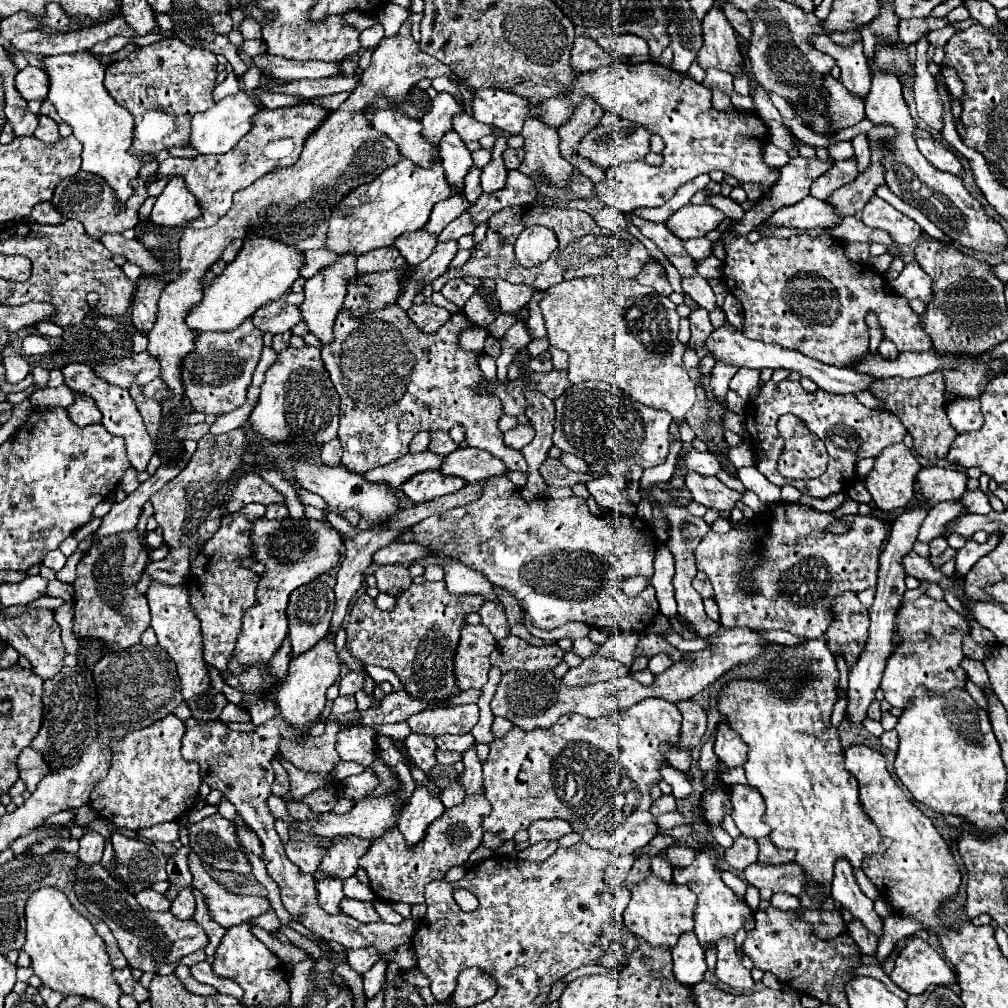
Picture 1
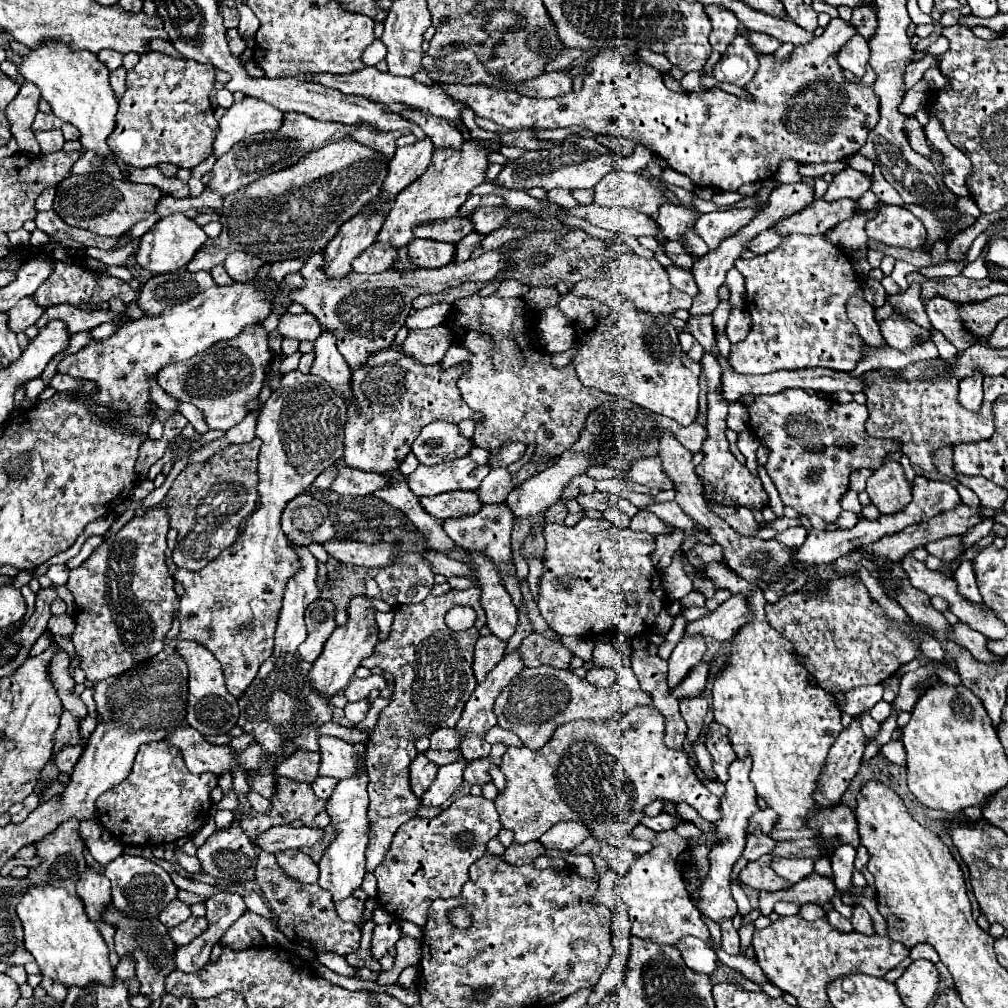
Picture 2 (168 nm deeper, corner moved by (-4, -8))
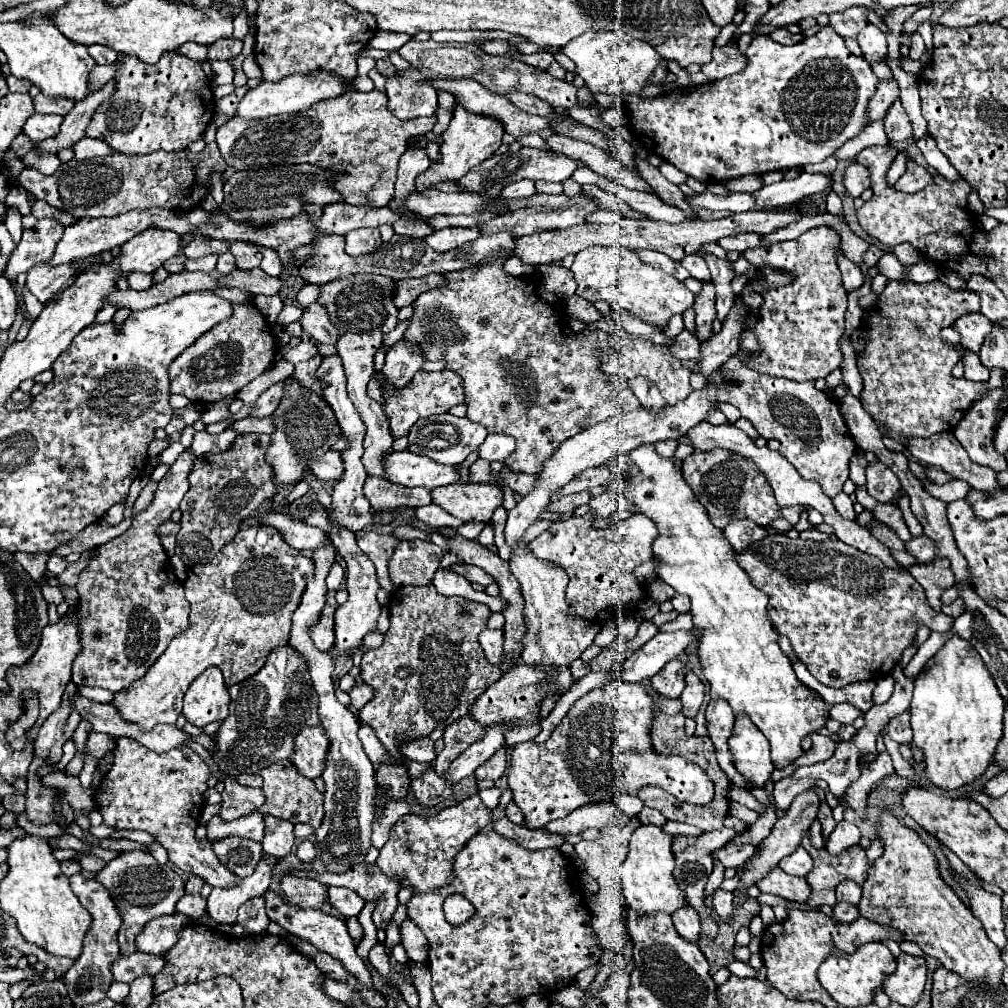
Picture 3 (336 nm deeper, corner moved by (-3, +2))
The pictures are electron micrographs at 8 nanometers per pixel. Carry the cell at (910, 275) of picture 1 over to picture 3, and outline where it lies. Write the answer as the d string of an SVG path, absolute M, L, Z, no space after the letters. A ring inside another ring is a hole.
M965 313L951 327L961 335L961 345L967 347L969 351L977 353L983 339L987 337L987 333L991 333L993 323L983 313Z

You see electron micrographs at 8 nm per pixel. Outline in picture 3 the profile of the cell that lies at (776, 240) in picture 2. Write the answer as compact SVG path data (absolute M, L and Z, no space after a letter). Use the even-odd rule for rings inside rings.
M737 233L737 235L731 235L731 237L723 237L719 241L719 245L725 251L739 251L739 253L743 253L745 249L759 247L761 239L763 239L763 235L757 235L757 233Z

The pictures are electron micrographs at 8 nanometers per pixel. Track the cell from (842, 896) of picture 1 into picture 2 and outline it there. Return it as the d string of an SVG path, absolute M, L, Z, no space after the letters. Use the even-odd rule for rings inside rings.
M840 843L836 851L832 851L832 873L834 873L834 883L838 887L838 895L842 897L848 887L852 887L852 871L854 871L854 857L856 857L856 847L850 843Z

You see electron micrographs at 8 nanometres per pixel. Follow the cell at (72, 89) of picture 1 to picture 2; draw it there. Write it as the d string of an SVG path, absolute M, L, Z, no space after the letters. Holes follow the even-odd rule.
M44 39L42 47L32 49L30 53L22 55L18 73L26 81L36 83L42 99L48 101L56 117L78 127L78 131L82 133L80 143L84 149L92 149L98 155L112 153L106 139L112 133L118 103L108 83L108 69L104 67L104 63L98 61L96 55L92 55L90 51L70 49L66 41Z

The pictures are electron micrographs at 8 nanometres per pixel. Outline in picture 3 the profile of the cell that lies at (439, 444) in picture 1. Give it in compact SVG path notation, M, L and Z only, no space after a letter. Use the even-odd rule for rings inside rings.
M451 413L419 419L407 435L409 451L413 451L417 455L425 455L425 457L439 461L439 463L449 463L449 465L463 463L465 457L485 441L485 437L487 437L487 431L481 425L469 421L467 417L461 417L461 419L453 417Z

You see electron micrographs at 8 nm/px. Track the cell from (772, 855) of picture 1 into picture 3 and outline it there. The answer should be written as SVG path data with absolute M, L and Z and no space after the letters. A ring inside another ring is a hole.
M799 847L795 853L783 857L783 861L779 861L779 867L789 873L789 875L797 875L797 877L805 877L811 869L813 869L813 859L807 853L807 849Z

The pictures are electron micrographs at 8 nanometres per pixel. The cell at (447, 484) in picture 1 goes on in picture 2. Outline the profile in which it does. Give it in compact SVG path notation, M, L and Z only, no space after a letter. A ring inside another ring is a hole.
M472 491L444 493L444 495L420 499L420 503L436 519L458 519L458 517L474 515L482 507L478 493L472 493Z

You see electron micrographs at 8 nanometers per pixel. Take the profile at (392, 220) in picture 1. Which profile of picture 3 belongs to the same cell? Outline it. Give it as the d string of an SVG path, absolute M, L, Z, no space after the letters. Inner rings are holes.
M457 105L447 131L441 135L443 143L441 143L441 149L439 149L439 159L433 161L429 165L429 169L423 171L415 179L415 193L423 193L423 191L431 189L435 183L441 183L441 181L451 181L451 179L457 181L457 179L461 179L469 169L483 163L485 159L489 159L499 149L503 133L505 131L503 131L503 125L499 121L495 121L491 117L467 113L463 107Z

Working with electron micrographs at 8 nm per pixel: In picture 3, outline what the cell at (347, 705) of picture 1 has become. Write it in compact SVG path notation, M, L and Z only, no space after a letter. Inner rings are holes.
M355 685L351 691L349 691L349 697L351 697L351 707L353 709L363 709L363 705L373 697L373 689L369 685Z

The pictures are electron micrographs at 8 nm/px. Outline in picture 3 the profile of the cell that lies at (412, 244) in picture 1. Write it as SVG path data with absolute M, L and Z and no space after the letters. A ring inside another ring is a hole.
M451 227L451 229L439 229L427 237L423 237L423 241L439 251L439 253L445 253L445 251L451 251L451 249L457 249L459 245L465 245L467 241L473 241L479 237L479 229L475 227L469 227L469 229L463 229L463 227Z

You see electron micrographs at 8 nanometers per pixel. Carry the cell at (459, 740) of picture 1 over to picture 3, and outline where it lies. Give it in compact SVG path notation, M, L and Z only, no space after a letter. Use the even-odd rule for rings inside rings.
M429 737L425 739L417 739L417 741L409 741L403 749L403 753L407 755L407 759L413 759L413 761L421 761L421 763L431 763L435 761L437 753L435 753L435 745Z

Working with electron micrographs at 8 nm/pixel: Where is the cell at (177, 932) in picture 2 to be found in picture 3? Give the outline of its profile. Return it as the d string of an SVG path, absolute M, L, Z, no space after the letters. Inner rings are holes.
M171 913L167 917L157 917L149 921L143 929L143 933L137 937L139 951L145 953L165 953L175 945L179 931L187 925L187 917L179 913Z

